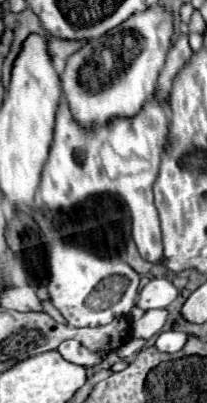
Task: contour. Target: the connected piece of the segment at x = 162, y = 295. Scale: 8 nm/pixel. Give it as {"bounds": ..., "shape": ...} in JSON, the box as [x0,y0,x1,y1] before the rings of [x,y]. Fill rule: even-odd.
{"bounds":[137,279,177,311],"shape":[[[149,279],[149,283],[141,289],[137,307],[147,311],[147,309],[161,309],[167,307],[175,301],[177,297],[177,287],[169,279]]]}

